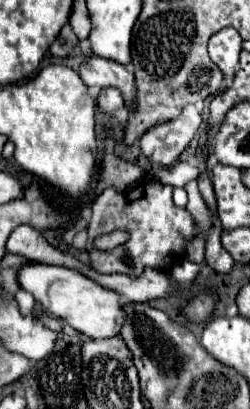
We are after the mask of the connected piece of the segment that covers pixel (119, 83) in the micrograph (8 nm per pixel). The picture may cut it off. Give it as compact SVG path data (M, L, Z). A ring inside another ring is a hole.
M90 56L88 60L84 60L80 64L78 70L80 78L84 80L86 86L98 86L98 88L108 88L114 86L124 94L124 104L128 110L134 108L134 74L130 70L126 70L126 66L114 62L114 60L106 60L100 56Z

